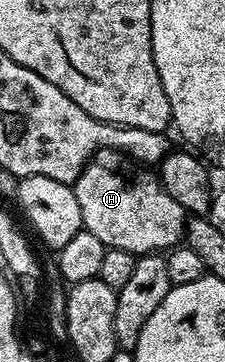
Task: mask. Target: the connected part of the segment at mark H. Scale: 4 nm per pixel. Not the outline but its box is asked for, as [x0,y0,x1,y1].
[72,161,187,257]

